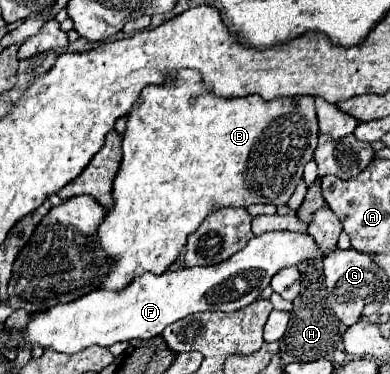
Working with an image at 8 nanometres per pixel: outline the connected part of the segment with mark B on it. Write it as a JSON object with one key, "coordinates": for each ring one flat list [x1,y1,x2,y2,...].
{"coordinates":[[181,70,177,80,171,84,163,84,163,86,147,86,141,92,141,102,135,104,131,108,131,112,127,114,127,128,125,134,121,138,121,150,123,150,123,158,119,164,119,170,115,174,113,180,113,188,111,188,111,198,113,198,113,206,107,210,103,222,97,228,97,238,99,238,99,246,103,252,107,252,107,258,111,262,111,272,103,278,103,282,97,286,97,290,113,290,113,292,121,292,123,288,127,288,127,284,131,284,129,280,135,280,137,276,141,276,143,272,167,272,171,268,171,264,179,258,183,246,187,244,187,238,191,232,195,232,195,228,199,228,199,224,213,214,219,208,245,208,249,204,287,204,287,200,291,198,297,182,303,176,303,166,313,158,313,150,317,146,317,136,319,136,319,128,317,128,317,116,315,116,315,104,313,104,313,96,293,96,293,98,277,98,277,100,263,100,261,96,243,96,243,98,215,98,211,96,201,84,199,84,201,76,199,72,193,70]]}

